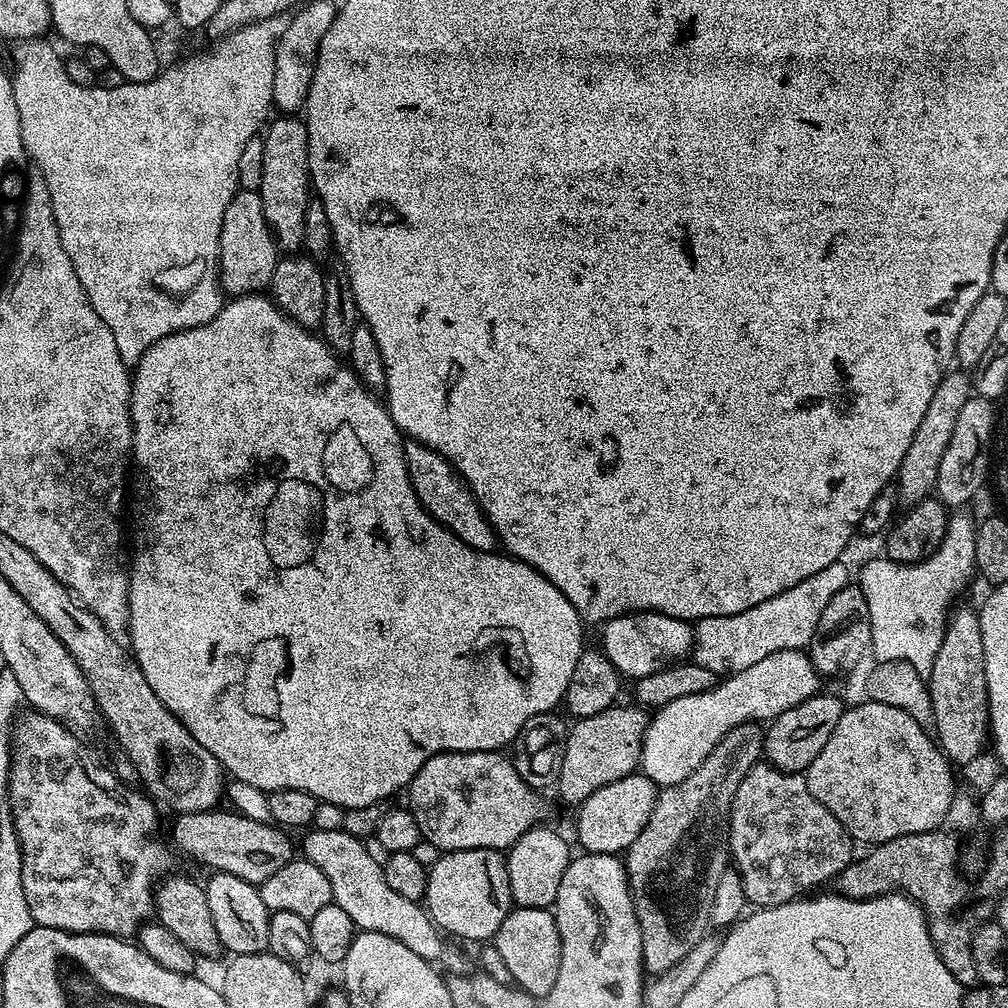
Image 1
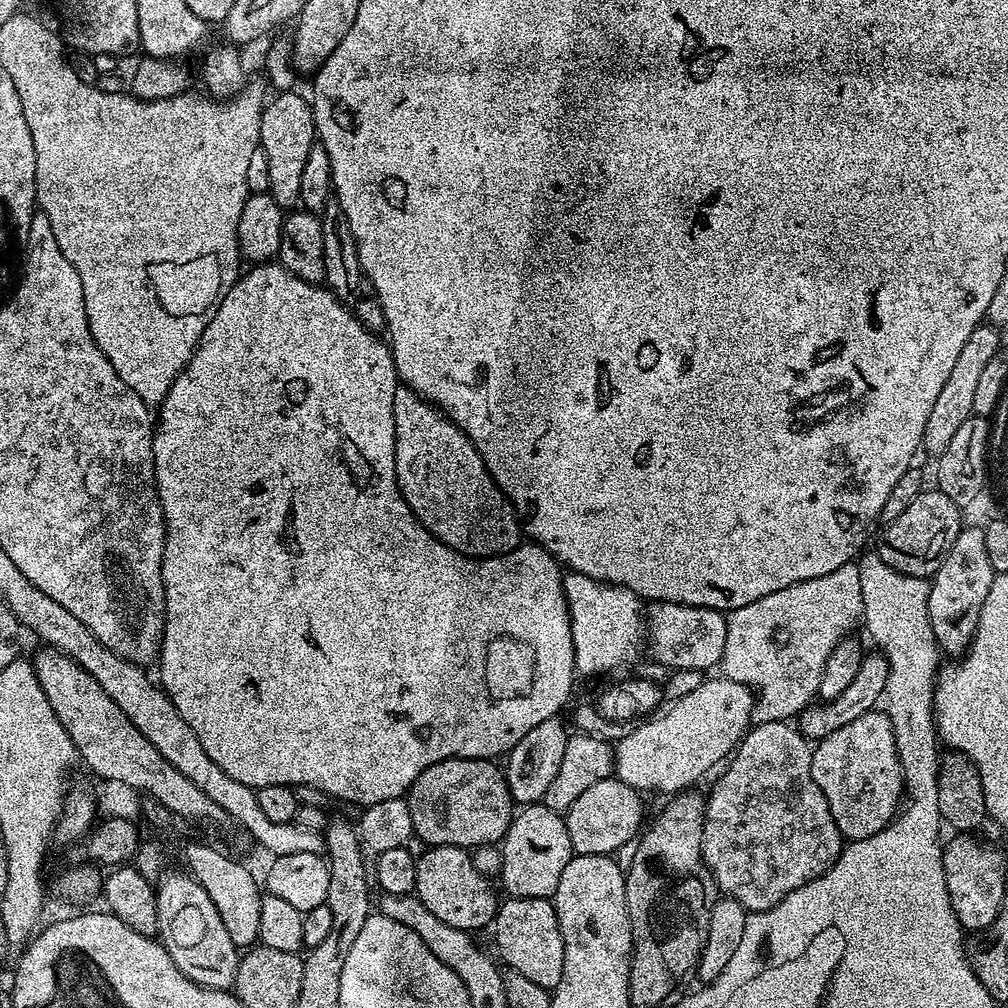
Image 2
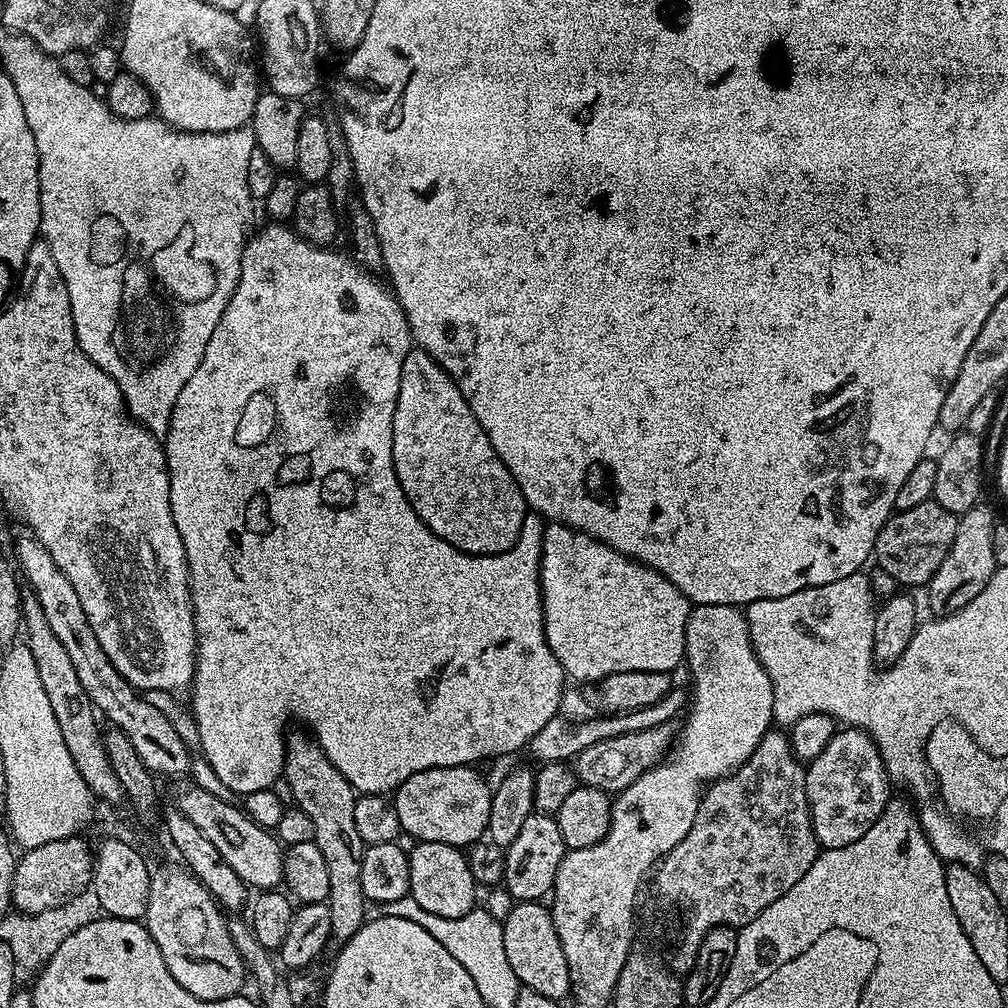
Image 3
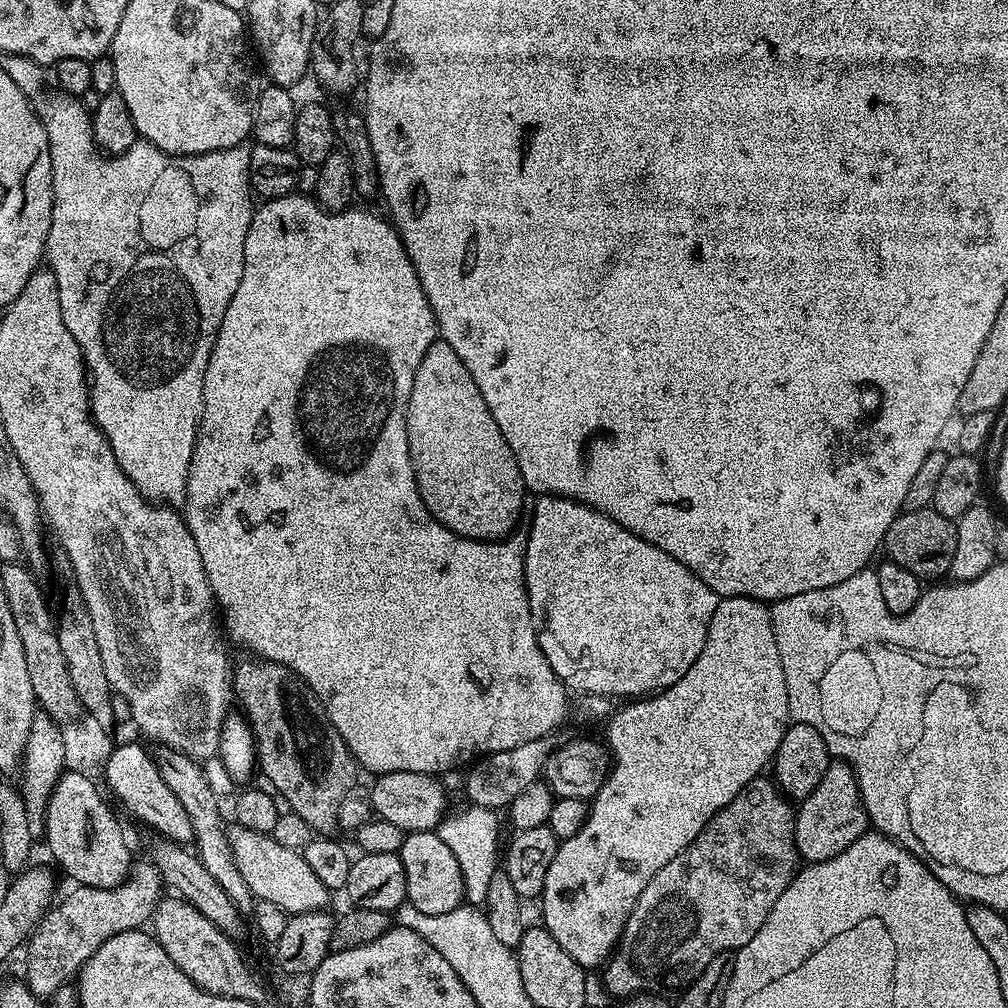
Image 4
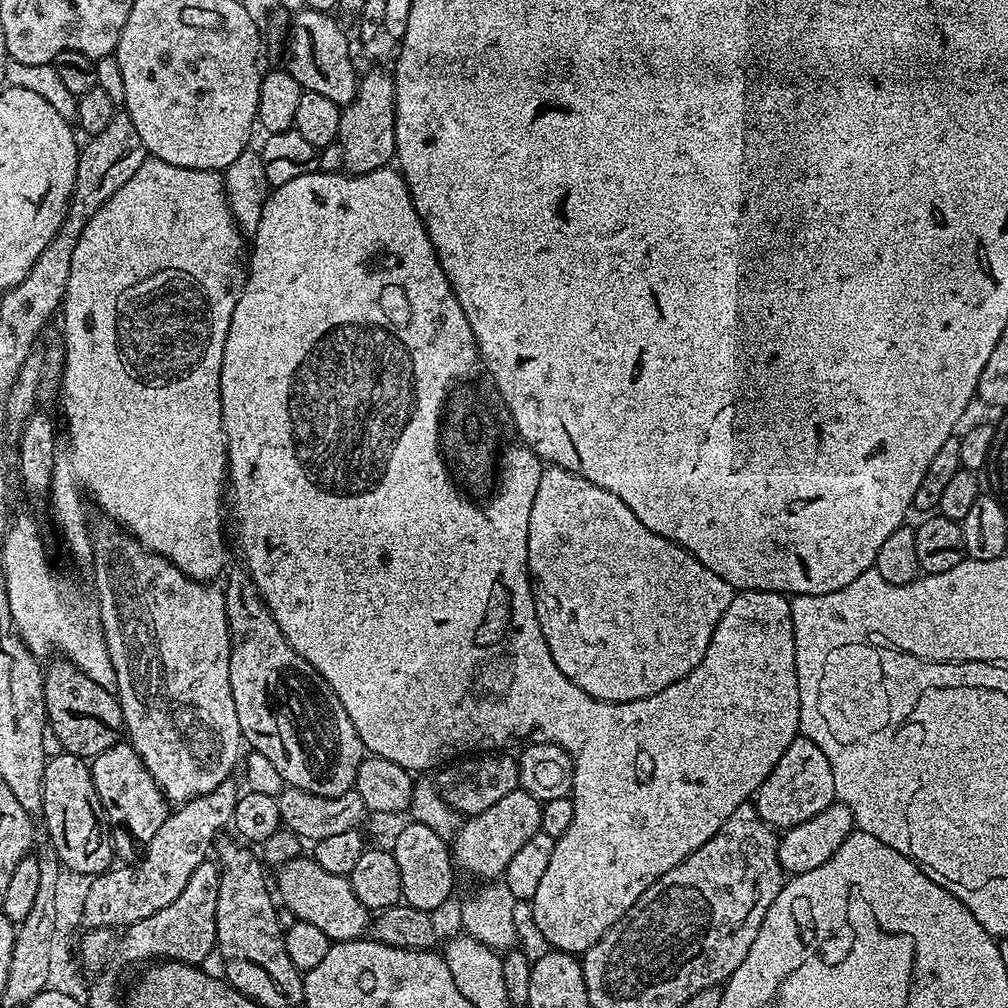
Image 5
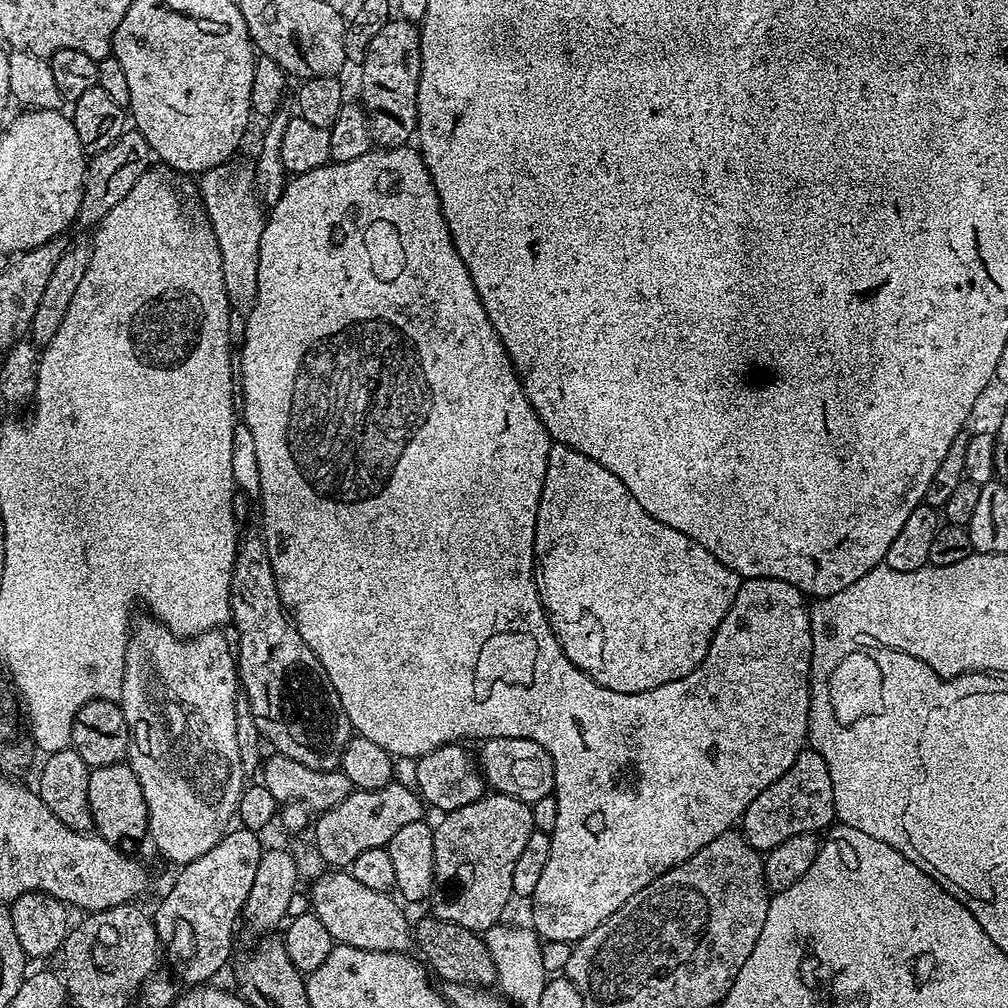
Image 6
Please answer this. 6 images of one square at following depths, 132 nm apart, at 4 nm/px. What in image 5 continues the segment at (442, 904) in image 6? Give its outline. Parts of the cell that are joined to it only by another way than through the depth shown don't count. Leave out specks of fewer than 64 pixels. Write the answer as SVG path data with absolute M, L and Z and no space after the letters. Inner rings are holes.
M517 790L494 802L490 810L467 817L454 834L454 843L451 845L455 867L477 876L480 882L492 882L503 877L506 866L510 866L510 858L514 858L516 851L540 831L541 807L541 801L528 792Z

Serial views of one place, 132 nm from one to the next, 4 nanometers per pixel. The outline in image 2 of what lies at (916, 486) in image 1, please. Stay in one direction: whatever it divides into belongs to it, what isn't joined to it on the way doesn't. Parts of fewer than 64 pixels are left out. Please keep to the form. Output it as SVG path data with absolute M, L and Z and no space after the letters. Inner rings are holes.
M981 326L966 338L966 346L958 354L954 366L950 369L950 378L946 378L946 383L942 386L942 391L938 394L938 399L934 402L934 407L930 409L930 418L926 418L926 430L924 431L923 451L929 452L932 458L938 458L950 446L958 426L966 422L966 418L973 415L974 389L978 386L978 377L986 367L986 362L994 358L996 353L1001 351L1000 336L995 327Z

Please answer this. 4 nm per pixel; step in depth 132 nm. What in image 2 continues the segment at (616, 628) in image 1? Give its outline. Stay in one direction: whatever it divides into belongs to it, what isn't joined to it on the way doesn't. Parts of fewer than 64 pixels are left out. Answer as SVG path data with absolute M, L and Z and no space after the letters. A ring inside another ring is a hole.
M656 602L646 612L646 648L651 656L670 670L697 668L708 670L708 658L718 650L718 624L725 613L716 608L686 606L674 602Z

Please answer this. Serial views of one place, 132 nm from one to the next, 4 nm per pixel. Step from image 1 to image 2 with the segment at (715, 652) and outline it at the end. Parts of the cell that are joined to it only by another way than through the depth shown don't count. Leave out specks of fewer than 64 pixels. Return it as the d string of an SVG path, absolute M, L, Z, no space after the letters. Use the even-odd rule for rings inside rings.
M847 564L846 566L838 566L838 570L832 571L830 574L822 574L822 578L810 578L806 582L798 582L794 586L790 586L786 590L774 590L774 594L766 594L766 598L758 598L758 602L750 602L750 606L738 606L738 610L727 613L728 621L726 622L726 646L724 652L720 656L718 665L719 671L727 679L734 682L742 682L747 684L749 688L758 693L758 704L765 708L765 713L778 714L779 719L791 721L793 718L799 717L800 712L808 707L817 699L820 691L820 674L824 667L824 661L828 659L830 653L834 650L834 646L838 646L838 642L845 639L849 635L848 632L855 624L861 623L864 614L862 606L862 582L860 581L859 567Z

